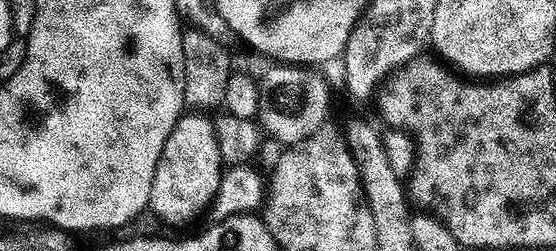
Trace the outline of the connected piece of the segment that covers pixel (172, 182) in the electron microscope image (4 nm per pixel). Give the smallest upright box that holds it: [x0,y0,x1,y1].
[150,113,224,227]

